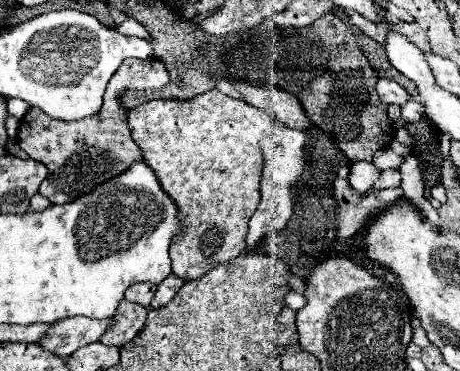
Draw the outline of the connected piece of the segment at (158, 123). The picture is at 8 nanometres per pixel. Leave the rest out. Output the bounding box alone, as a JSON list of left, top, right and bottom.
[128,89,272,281]

